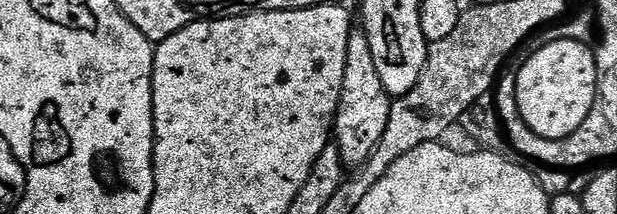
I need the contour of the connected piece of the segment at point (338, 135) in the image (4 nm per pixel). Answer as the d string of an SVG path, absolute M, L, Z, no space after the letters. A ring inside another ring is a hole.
M353 29L346 48L346 72L342 76L342 92L334 123L334 144L345 167L366 164L374 148L378 148L378 140L382 140L382 132L386 132L386 123L390 120L393 101L392 95L382 88L382 80L374 64L374 52L370 52L370 40L363 29Z

